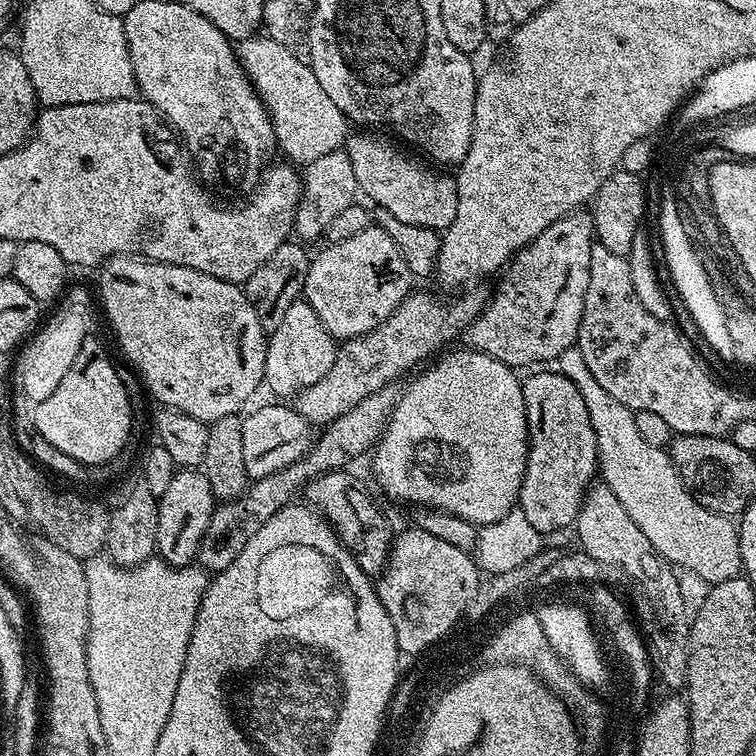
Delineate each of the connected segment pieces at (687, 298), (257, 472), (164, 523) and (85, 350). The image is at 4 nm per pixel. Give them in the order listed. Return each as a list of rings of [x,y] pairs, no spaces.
[[[666,192],[666,202],[664,202],[664,218],[657,224],[658,232],[662,238],[662,246],[664,248],[664,260],[662,256],[662,264],[668,267],[668,276],[672,279],[672,284],[676,287],[676,292],[680,295],[680,300],[684,303],[684,308],[688,311],[690,319],[696,323],[696,328],[700,331],[700,336],[721,356],[726,362],[732,360],[731,344],[730,344],[730,326],[726,322],[726,314],[723,313],[722,306],[719,305],[718,300],[714,296],[714,290],[711,289],[709,278],[707,278],[706,270],[703,269],[702,262],[700,262],[697,256],[693,256],[692,249],[688,247],[686,241],[684,241],[683,233],[680,229],[680,221],[676,219],[675,208],[672,207],[672,200],[668,196],[670,192]]]
[[[272,403],[276,404],[264,404],[242,419],[242,455],[249,481],[266,478],[266,474],[274,474],[290,466],[290,462],[298,462],[312,447],[314,432],[302,414],[295,407],[288,405],[287,408],[284,405],[287,403]]]
[[[195,468],[177,470],[174,478],[170,478],[170,486],[166,494],[158,497],[158,530],[156,549],[159,559],[172,568],[186,568],[197,557],[200,542],[206,534],[206,526],[210,526],[214,497],[210,490],[210,482],[203,471]]]
[[[95,338],[85,340],[74,366],[58,382],[58,390],[30,413],[30,420],[34,431],[42,434],[50,446],[58,446],[62,454],[70,454],[80,463],[102,465],[125,451],[124,443],[132,432],[132,404],[123,378]]]

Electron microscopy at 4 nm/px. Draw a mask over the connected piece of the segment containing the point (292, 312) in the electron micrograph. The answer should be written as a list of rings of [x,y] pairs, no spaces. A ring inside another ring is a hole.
[[[301,298],[286,310],[278,330],[267,337],[266,366],[264,367],[264,384],[276,398],[292,398],[296,393],[306,390],[306,386],[314,386],[318,378],[330,374],[330,366],[334,366],[337,341],[328,333],[322,318],[314,314],[308,301]]]

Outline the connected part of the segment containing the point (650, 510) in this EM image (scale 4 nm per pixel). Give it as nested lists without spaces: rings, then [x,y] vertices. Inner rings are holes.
[[[574,346],[567,348],[558,361],[558,371],[582,394],[582,402],[586,402],[586,410],[590,410],[590,426],[594,426],[596,449],[600,455],[599,475],[614,494],[618,494],[618,502],[626,506],[626,514],[638,522],[638,530],[650,538],[650,544],[659,555],[666,552],[675,560],[692,564],[697,572],[709,578],[709,584],[725,581],[725,576],[735,572],[737,560],[736,538],[732,528],[724,520],[716,516],[708,516],[688,499],[680,489],[678,470],[672,465],[672,459],[663,447],[651,444],[640,433],[637,413],[631,408],[622,406],[618,398],[606,394],[602,386],[598,386],[594,374],[586,370],[586,361]]]

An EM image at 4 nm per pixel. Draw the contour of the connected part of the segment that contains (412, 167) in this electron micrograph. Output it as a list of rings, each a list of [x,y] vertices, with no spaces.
[[[349,135],[346,151],[354,166],[357,189],[363,195],[365,192],[376,203],[377,209],[389,211],[399,221],[422,228],[443,230],[454,222],[458,214],[458,190],[455,179],[444,173],[447,171],[437,170],[423,159],[415,160],[391,148],[380,136]]]

